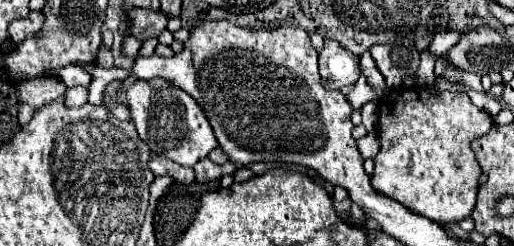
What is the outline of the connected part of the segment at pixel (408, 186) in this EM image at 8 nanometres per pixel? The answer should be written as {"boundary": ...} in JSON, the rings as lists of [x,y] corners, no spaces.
{"boundary":[[[411,87],[411,89],[391,89],[377,103],[377,135],[381,141],[381,151],[373,157],[375,171],[371,175],[371,185],[405,205],[407,209],[421,213],[437,223],[457,223],[471,215],[481,167],[471,151],[471,141],[485,135],[493,127],[493,117],[483,109],[473,107],[465,93],[439,93],[433,95],[429,87]]]}

